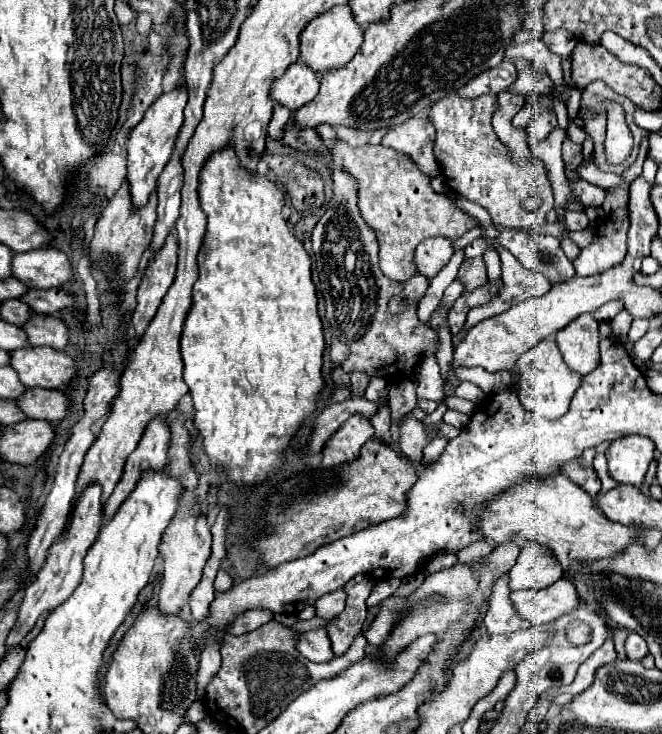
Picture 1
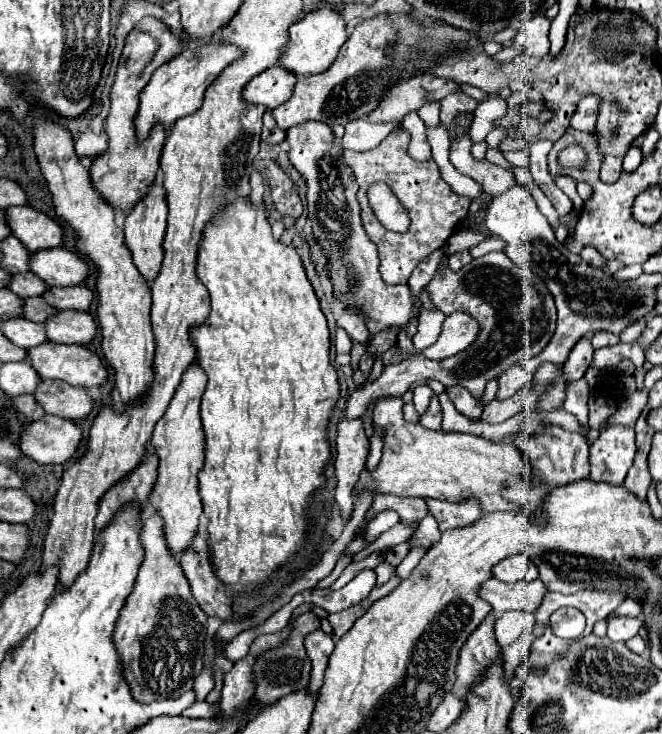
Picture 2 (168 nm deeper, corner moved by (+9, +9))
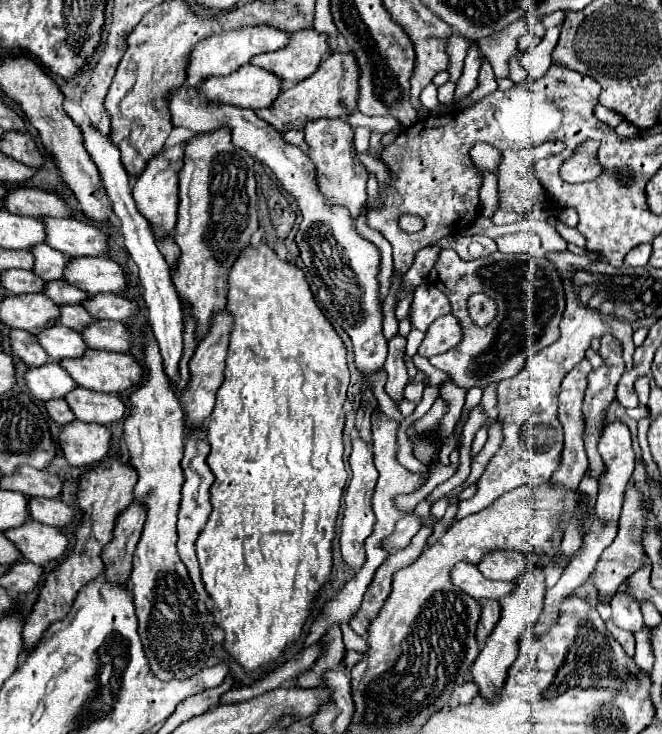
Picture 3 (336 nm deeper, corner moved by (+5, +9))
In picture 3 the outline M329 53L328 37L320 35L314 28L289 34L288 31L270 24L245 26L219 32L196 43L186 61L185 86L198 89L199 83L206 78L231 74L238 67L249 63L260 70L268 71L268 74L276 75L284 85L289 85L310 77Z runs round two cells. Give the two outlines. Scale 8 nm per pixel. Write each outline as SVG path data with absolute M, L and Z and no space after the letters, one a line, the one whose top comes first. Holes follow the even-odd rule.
M257 24L232 29L207 37L196 43L192 52L189 52L189 60L186 61L185 86L189 89L198 89L199 83L206 78L217 75L228 75L238 67L249 64L252 57L270 51L285 49L290 43L291 34L270 24Z
M313 28L291 33L290 43L285 49L256 55L252 57L250 63L252 66L260 68L260 70L268 71L268 74L276 75L276 78L280 78L284 85L289 85L310 77L329 53L328 37L320 35Z

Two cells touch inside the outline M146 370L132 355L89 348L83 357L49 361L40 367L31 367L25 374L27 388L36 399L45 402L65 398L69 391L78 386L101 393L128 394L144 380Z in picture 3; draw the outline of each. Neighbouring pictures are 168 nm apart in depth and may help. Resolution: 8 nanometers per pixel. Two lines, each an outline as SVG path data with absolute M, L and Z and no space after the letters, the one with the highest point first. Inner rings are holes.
M91 348L83 357L64 359L60 361L60 365L68 371L78 386L101 393L128 394L143 382L146 374L144 364L139 363L130 354Z
M55 361L31 367L25 374L25 380L30 394L42 402L65 398L69 391L78 387L68 371Z

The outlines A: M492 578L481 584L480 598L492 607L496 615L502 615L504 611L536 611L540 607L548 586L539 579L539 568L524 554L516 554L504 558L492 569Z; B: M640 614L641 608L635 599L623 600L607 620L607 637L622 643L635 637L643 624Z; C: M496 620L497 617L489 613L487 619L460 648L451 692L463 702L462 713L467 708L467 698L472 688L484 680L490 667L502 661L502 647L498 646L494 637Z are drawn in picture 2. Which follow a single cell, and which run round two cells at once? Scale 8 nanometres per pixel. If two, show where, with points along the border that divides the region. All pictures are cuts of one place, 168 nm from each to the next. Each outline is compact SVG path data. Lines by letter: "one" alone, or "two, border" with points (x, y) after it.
A: two, border (493, 575), (504, 582), (538, 578)
B: two, border (638, 616), (635, 614), (631, 616), (613, 615), (611, 617)
C: one

